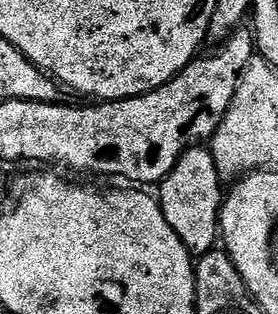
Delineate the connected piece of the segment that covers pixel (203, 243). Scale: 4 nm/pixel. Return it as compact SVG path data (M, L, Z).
M193 146L185 150L178 158L174 170L158 185L158 199L162 214L166 214L166 222L170 222L170 230L178 234L182 246L191 252L193 257L205 256L218 244L220 231L220 205L226 195L218 174L218 166L214 162L211 151L204 146Z

